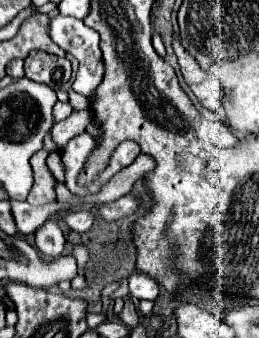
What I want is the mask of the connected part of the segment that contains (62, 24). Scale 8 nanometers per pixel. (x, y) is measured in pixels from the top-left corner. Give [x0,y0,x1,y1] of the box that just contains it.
[51,16,103,98]

